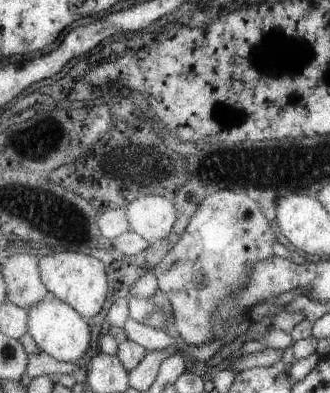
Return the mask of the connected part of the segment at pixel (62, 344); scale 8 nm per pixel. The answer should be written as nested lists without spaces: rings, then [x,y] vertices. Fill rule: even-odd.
[[[49,295],[48,298],[25,310],[28,315],[29,337],[39,351],[51,356],[51,359],[63,363],[76,363],[89,348],[90,331],[87,321],[65,302]]]

